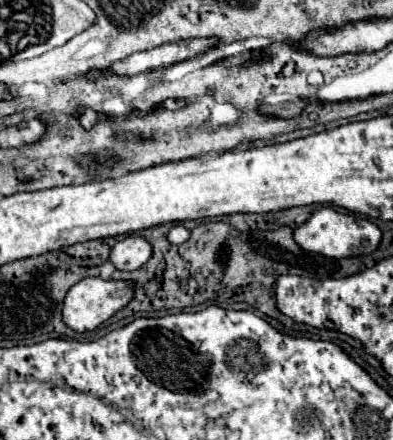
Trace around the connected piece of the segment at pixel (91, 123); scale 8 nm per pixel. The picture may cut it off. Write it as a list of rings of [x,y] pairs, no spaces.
[[[87,107],[85,111],[75,111],[75,113],[71,113],[71,117],[73,119],[77,119],[79,123],[81,123],[81,127],[83,129],[93,129],[97,123],[101,123],[103,119],[109,119],[107,115],[103,115],[103,113],[99,113],[99,111],[95,111],[95,109],[91,109],[91,107]]]

